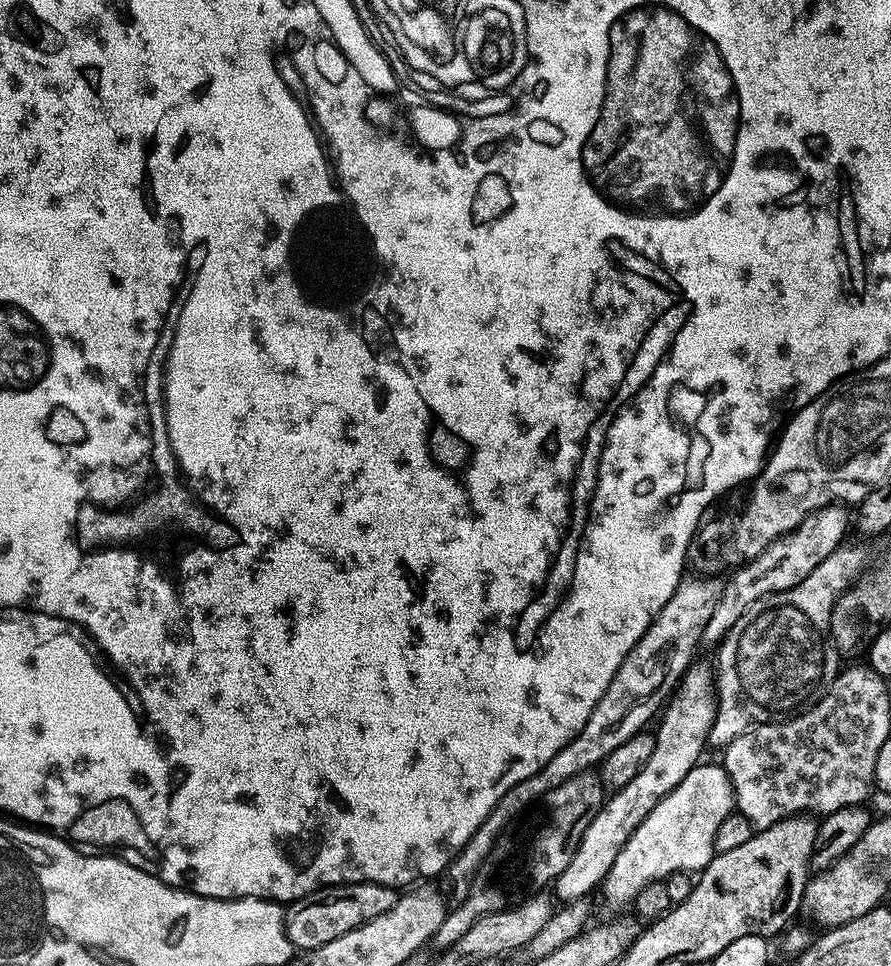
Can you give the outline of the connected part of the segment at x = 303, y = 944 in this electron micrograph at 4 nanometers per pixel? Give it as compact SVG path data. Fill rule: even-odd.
M362 882L361 884L337 884L319 888L309 896L293 900L287 905L284 913L284 929L290 938L293 949L307 950L326 946L326 942L334 942L334 938L342 938L350 930L370 922L370 918L378 918L378 914L386 914L390 906L396 904L397 889L387 888L385 884Z

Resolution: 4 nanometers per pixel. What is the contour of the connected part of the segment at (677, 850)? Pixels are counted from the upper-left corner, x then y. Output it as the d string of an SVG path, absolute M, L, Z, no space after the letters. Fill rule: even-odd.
M719 763L697 764L650 814L646 814L638 830L630 834L626 846L618 850L618 858L614 858L614 866L610 866L602 885L605 902L628 906L646 884L663 882L675 872L699 873L712 861L718 826L733 812L734 797L728 771Z

